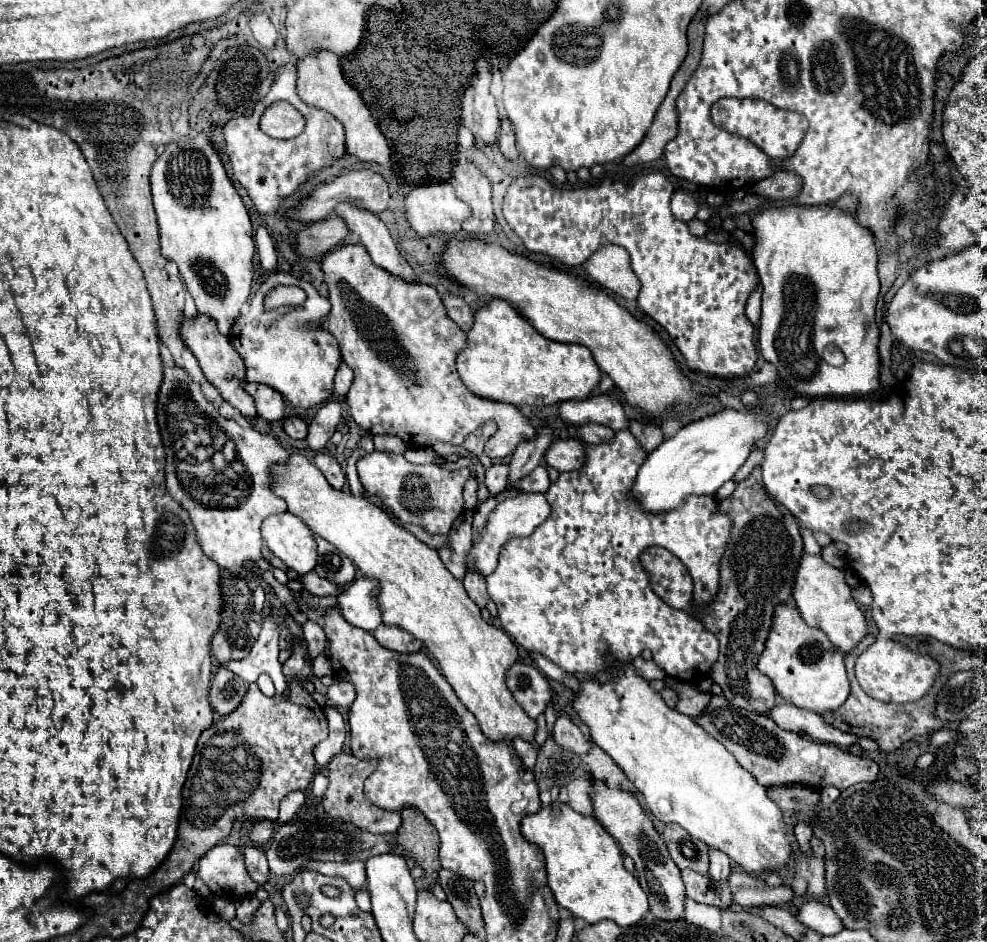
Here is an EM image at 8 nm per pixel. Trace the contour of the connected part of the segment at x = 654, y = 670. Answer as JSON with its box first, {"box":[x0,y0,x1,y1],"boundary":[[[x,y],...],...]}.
{"box":[632,656,666,680],"boundary":[[[641,656],[635,658],[632,662],[635,669],[646,679],[663,680],[666,674],[652,660],[645,660]]]}

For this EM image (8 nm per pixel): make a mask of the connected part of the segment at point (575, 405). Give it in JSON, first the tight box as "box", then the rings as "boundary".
{"box":[558,393,628,431],"boundary":[[[598,393],[586,399],[570,399],[560,403],[558,415],[570,425],[598,423],[610,427],[612,431],[628,429],[622,403],[612,393]]]}

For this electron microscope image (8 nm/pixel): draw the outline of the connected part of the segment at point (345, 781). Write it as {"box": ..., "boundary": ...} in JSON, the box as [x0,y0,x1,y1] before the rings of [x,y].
{"box":[322,753,402,833],"boundary":[[[340,753],[336,755],[330,763],[328,763],[328,789],[322,795],[322,805],[328,813],[332,813],[332,817],[340,817],[342,821],[352,821],[354,825],[358,825],[360,829],[366,829],[370,833],[396,833],[402,819],[400,819],[400,811],[386,811],[374,803],[370,803],[364,795],[364,781],[366,777],[372,773],[372,769],[376,769],[376,761],[372,759],[356,759],[350,753]]]}

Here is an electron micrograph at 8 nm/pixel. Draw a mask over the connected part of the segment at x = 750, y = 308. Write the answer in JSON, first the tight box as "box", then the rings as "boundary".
{"box":[746,287,762,325],"boundary":[[[758,287],[758,289],[750,295],[750,299],[748,299],[748,303],[746,303],[746,317],[748,317],[754,325],[758,325],[758,321],[760,321],[760,293],[762,293],[762,289]]]}

